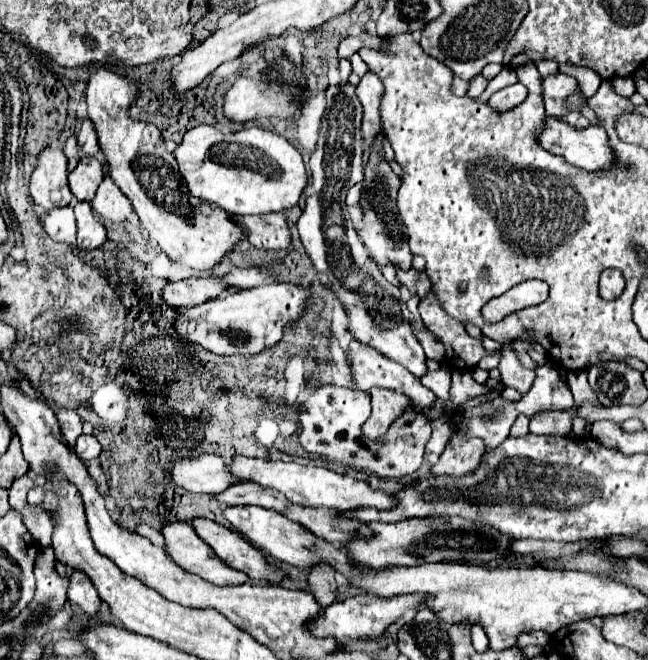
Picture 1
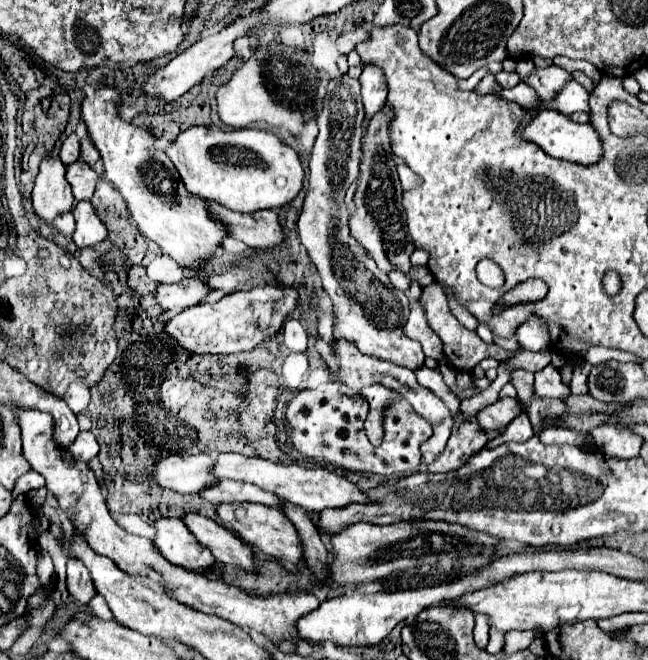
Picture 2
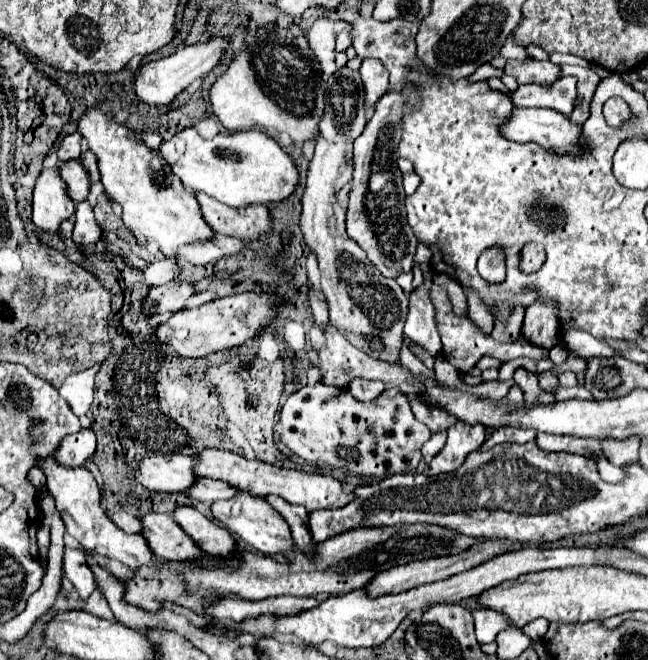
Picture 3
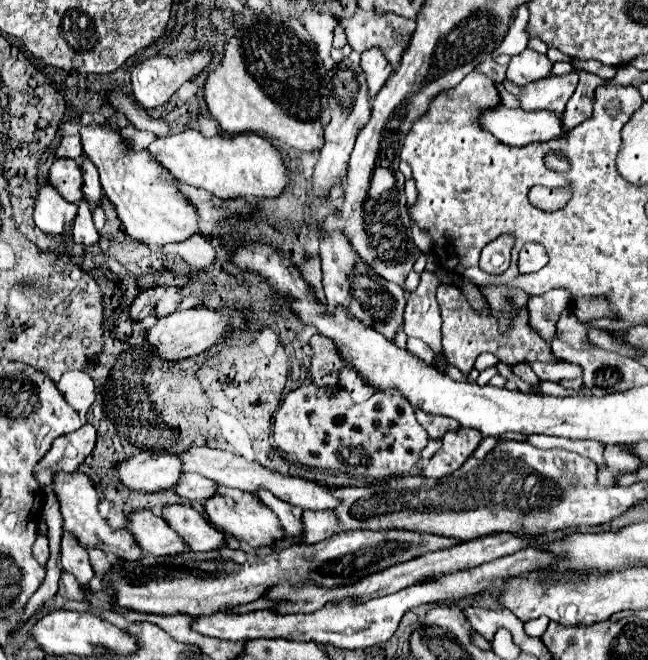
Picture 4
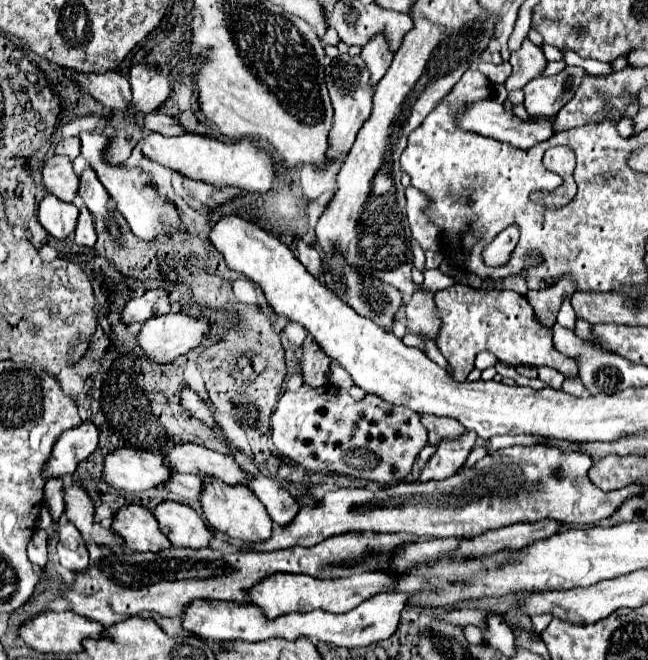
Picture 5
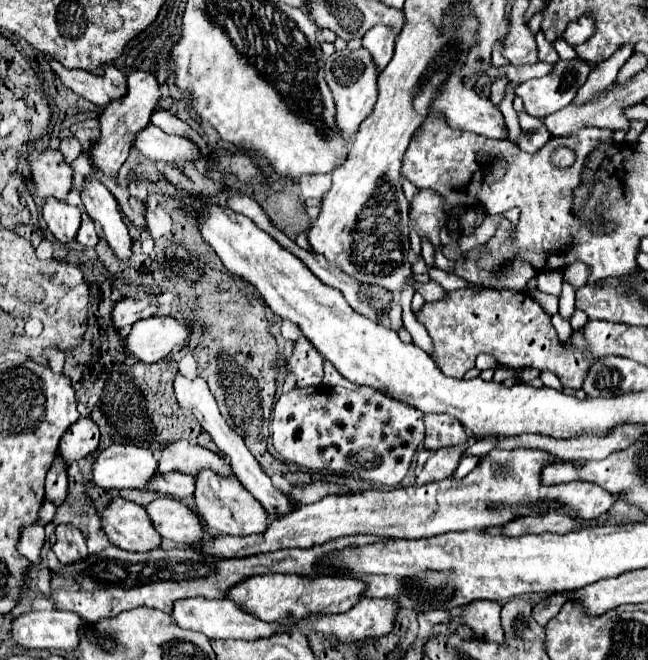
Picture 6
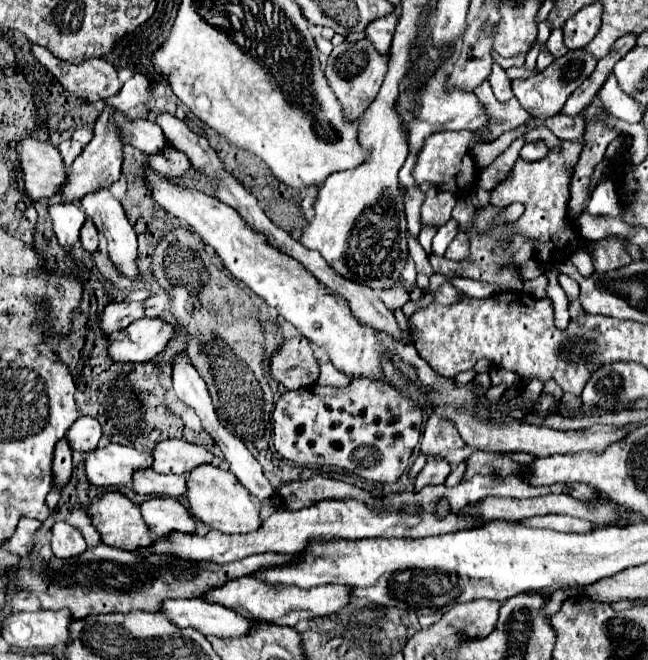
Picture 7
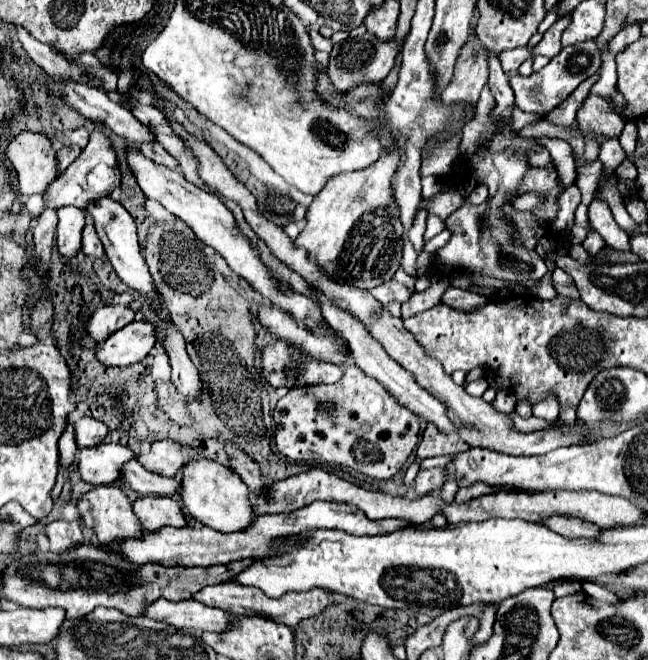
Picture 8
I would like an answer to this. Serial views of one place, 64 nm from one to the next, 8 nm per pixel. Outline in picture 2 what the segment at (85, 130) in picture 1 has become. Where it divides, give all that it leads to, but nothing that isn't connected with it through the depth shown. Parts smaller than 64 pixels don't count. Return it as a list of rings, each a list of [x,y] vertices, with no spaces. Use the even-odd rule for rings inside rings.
[[[88,138],[82,140],[82,152],[80,152],[80,158],[84,162],[88,162],[88,166],[94,166],[98,160],[100,160],[100,154],[96,152],[96,148],[92,148],[92,142]]]

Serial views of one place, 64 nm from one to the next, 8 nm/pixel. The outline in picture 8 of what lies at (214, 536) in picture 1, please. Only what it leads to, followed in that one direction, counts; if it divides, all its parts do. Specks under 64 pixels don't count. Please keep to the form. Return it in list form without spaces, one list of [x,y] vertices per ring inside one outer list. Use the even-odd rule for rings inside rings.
[[[144,496],[134,504],[134,514],[138,516],[142,530],[152,532],[162,526],[180,528],[186,524],[182,508],[168,496]]]

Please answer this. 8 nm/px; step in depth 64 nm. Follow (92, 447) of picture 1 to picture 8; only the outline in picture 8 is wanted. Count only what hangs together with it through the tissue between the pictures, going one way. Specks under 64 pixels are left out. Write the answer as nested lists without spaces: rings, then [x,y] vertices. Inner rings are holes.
[[[84,416],[80,422],[74,424],[74,428],[76,428],[78,448],[92,446],[92,438],[104,438],[108,434],[108,426],[96,418],[90,418],[90,416]]]

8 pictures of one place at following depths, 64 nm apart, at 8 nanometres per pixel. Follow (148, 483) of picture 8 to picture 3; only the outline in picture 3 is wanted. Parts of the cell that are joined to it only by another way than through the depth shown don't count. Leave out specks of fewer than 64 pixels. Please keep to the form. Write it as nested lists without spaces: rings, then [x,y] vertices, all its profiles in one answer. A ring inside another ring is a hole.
[[[196,478],[194,484],[186,490],[186,494],[194,500],[200,500],[200,502],[206,502],[206,504],[212,504],[216,500],[228,500],[236,494],[238,490],[220,482],[220,480],[210,480],[210,478]]]

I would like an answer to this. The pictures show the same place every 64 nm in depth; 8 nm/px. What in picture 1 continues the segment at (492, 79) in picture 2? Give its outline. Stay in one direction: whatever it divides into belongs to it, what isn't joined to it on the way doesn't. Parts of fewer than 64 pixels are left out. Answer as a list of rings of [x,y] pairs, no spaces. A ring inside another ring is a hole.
[[[477,76],[470,82],[470,86],[467,91],[467,96],[471,98],[477,98],[486,90],[486,86],[488,86],[488,80],[484,78],[484,76]]]

